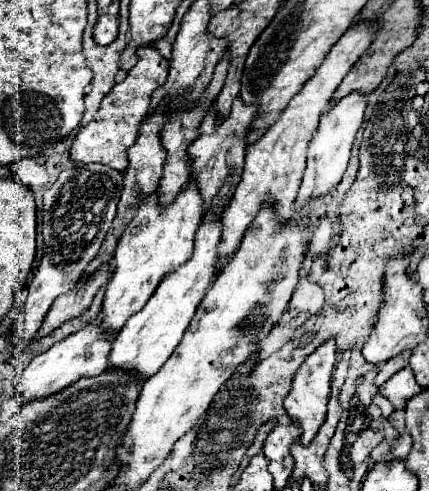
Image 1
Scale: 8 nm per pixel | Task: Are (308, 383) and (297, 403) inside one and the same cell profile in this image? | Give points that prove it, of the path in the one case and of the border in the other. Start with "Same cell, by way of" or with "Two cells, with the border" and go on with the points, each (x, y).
Same cell, by way of (307, 396)

